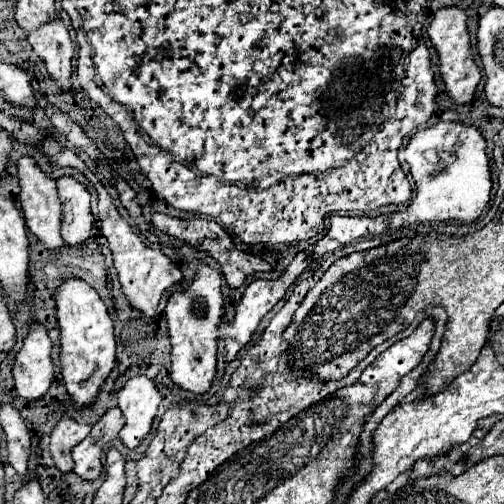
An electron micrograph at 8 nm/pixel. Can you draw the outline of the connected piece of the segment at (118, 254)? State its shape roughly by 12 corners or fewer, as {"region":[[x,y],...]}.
{"region":[[98,190],[98,220],[128,302],[156,316],[180,268]]}

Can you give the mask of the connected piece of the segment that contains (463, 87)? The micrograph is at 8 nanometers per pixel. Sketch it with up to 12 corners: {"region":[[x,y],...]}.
{"region":[[440,8],[428,36],[456,104],[480,82],[466,12]]}

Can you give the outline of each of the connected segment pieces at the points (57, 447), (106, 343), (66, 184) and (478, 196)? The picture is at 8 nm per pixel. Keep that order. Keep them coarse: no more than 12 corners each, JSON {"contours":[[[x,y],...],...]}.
{"contours":[[[62,418],[50,432],[50,454],[62,472],[74,462],[72,446],[90,434],[88,424]],[[80,278],[54,292],[60,368],[76,408],[116,364],[114,326]],[[60,176],[60,234],[68,246],[90,236],[90,192]],[[440,120],[406,146],[404,224],[474,222],[490,200],[478,126]]]}

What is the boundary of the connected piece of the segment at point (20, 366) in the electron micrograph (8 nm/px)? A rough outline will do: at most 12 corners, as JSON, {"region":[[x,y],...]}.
{"region":[[42,322],[30,330],[12,366],[16,390],[38,400],[54,380],[52,342]]}

